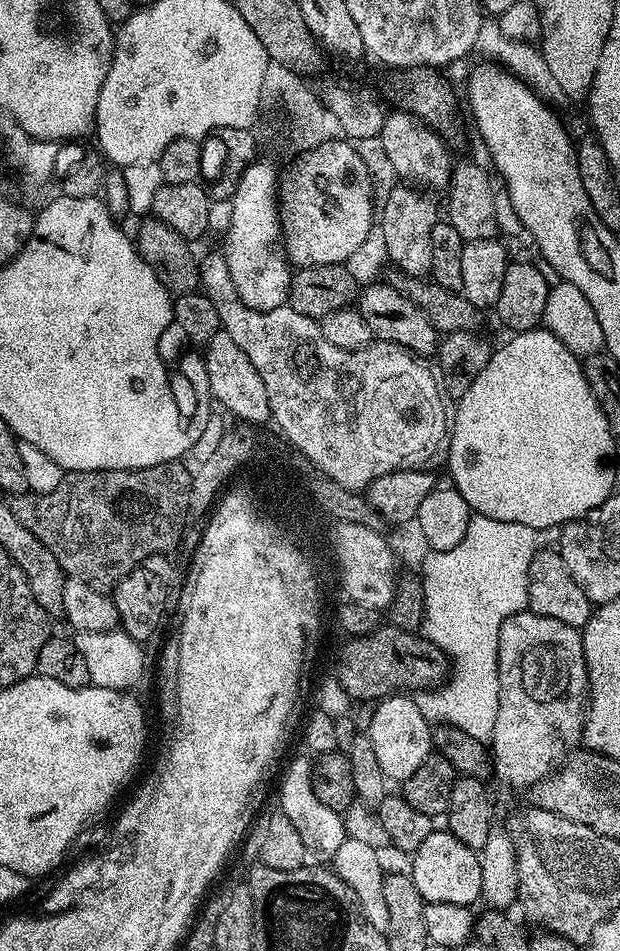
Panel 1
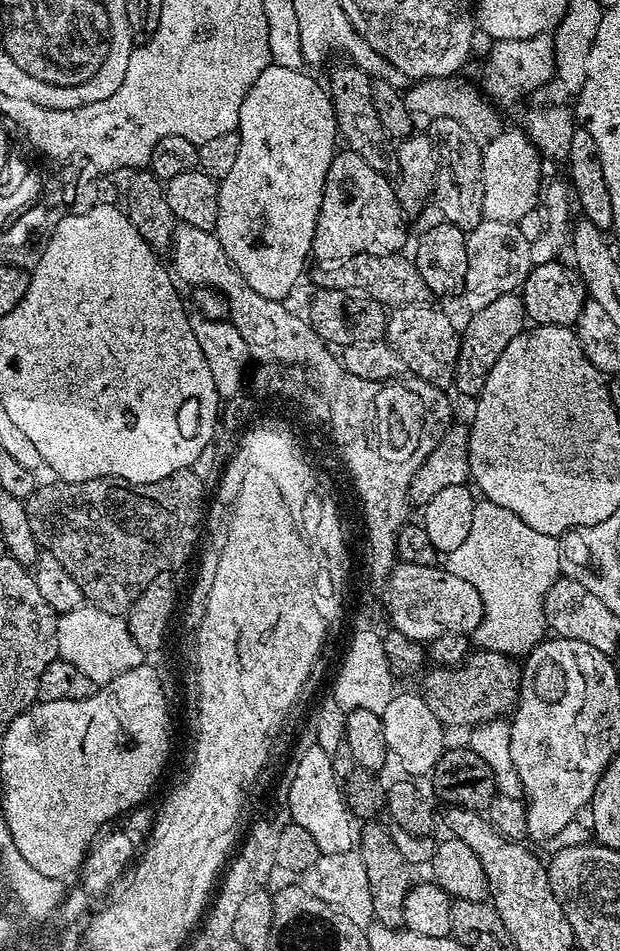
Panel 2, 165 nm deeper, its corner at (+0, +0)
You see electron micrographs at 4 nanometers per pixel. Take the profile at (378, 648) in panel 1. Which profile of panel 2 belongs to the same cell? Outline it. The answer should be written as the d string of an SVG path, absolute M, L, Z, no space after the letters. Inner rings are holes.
M476 650L470 658L465 659L462 666L429 667L423 673L422 695L426 706L430 706L440 723L449 729L479 726L490 720L507 717L515 709L520 693L520 670L521 665L511 656Z

